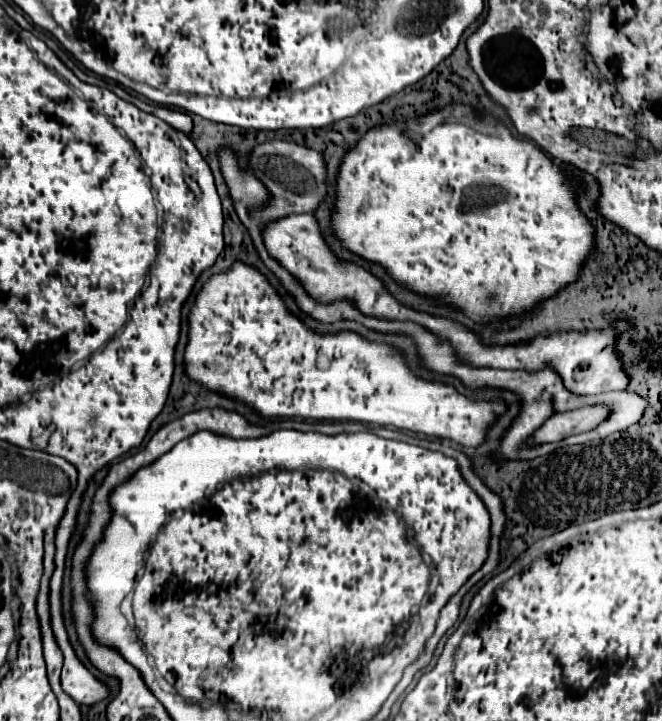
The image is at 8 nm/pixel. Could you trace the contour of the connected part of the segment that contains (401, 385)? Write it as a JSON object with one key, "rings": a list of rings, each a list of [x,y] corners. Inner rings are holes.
{"rings":[[[234,263],[226,273],[218,273],[214,277],[208,279],[208,283],[202,287],[202,291],[196,297],[196,303],[192,305],[190,311],[190,341],[184,353],[186,359],[186,373],[190,379],[196,379],[200,383],[204,383],[204,387],[220,391],[232,399],[238,399],[250,407],[254,407],[262,417],[302,417],[302,419],[348,419],[348,421],[360,421],[360,423],[372,423],[372,425],[389,426],[400,431],[410,433],[424,433],[424,435],[440,435],[444,439],[456,441],[464,447],[478,447],[484,441],[486,429],[496,421],[496,415],[502,413],[506,409],[506,405],[502,401],[494,401],[494,403],[478,403],[472,401],[464,395],[460,395],[452,385],[442,385],[442,383],[428,383],[422,381],[418,377],[412,375],[412,371],[406,365],[406,359],[394,351],[390,345],[380,345],[380,343],[372,343],[356,333],[340,333],[340,335],[314,335],[300,319],[296,319],[292,313],[288,313],[284,301],[280,295],[276,295],[276,291],[272,289],[272,285],[266,281],[266,277],[262,277],[256,269],[244,265],[244,263]]]}

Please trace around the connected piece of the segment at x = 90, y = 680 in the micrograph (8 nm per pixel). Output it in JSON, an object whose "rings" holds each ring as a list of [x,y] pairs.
{"rings":[[[64,623],[52,627],[54,637],[60,643],[60,649],[64,651],[64,663],[62,667],[62,689],[78,703],[78,705],[92,705],[96,701],[102,701],[104,697],[108,697],[108,689],[104,683],[100,683],[90,671],[86,671],[86,667],[78,661],[78,657],[74,657],[74,651],[70,647],[70,641],[66,637],[66,629]]]}

